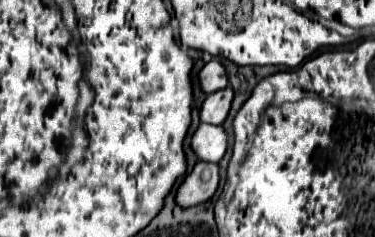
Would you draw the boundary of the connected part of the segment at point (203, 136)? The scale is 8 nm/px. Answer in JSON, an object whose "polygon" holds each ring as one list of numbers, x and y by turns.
{"polygon":[[201,124,191,136,191,150,199,160,219,162,227,150,227,136,223,126]]}

